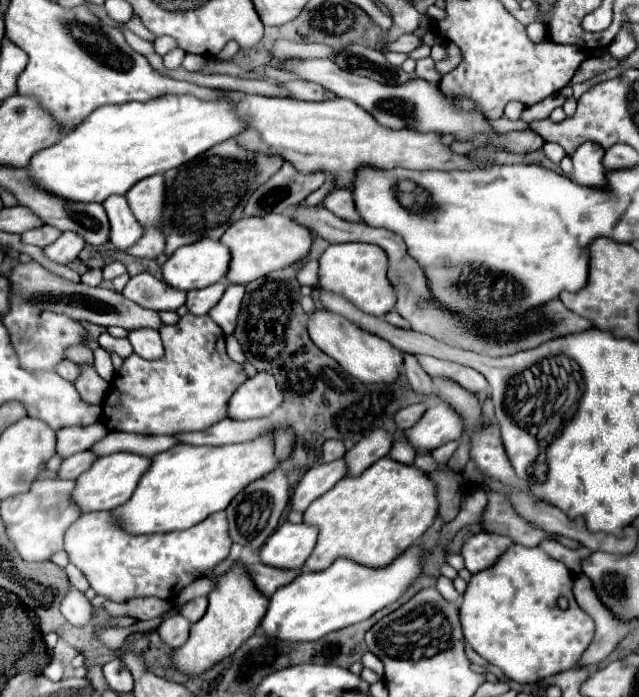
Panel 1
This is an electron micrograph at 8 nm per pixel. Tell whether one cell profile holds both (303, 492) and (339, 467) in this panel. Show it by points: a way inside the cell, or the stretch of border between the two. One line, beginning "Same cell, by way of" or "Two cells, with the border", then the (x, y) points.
Same cell, by way of (323, 488)

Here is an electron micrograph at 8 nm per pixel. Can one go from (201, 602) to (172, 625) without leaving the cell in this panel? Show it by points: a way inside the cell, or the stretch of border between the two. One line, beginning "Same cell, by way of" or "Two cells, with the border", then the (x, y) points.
Two cells, with the border (173, 610), (175, 612), (178, 612), (181, 616), (184, 616), (186, 619), (188, 619), (188, 621), (191, 622), (191, 624)

